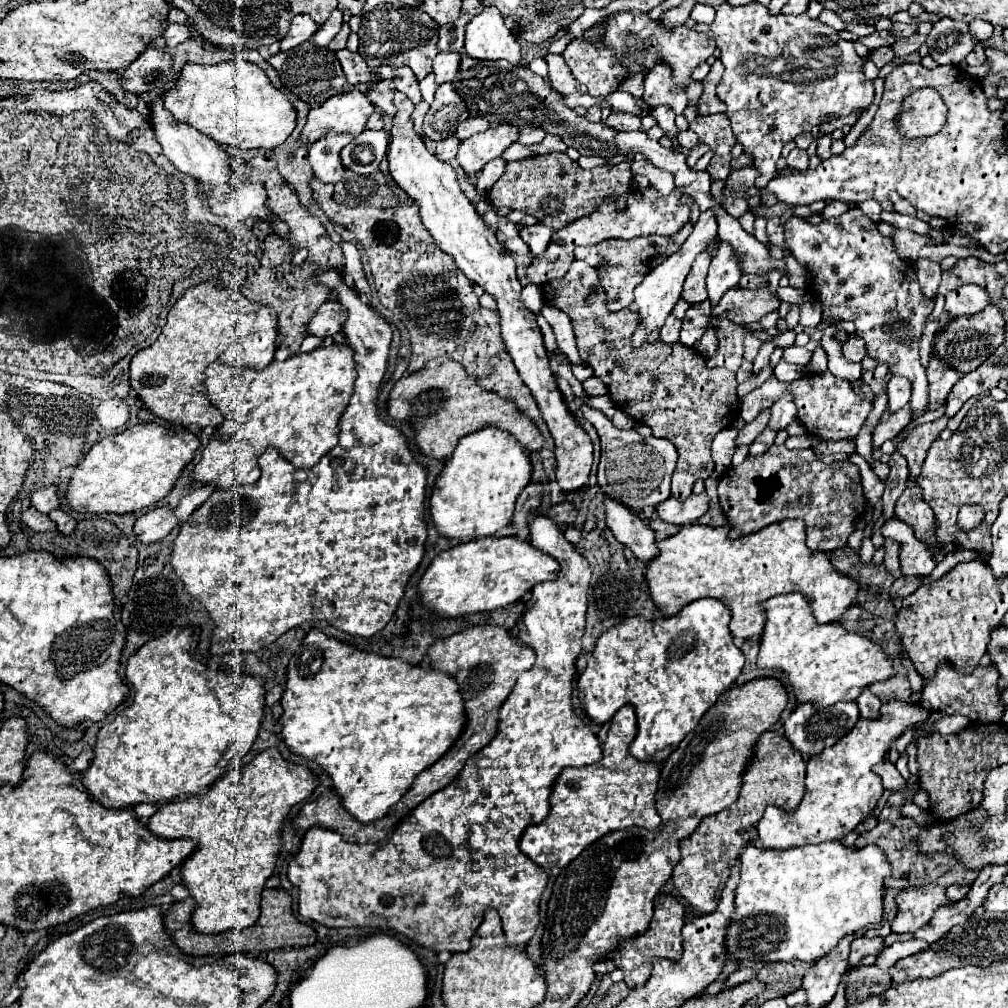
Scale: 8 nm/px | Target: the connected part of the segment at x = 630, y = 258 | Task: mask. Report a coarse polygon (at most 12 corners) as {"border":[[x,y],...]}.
{"border":[[692,232],[674,238],[610,238],[578,246],[576,260],[598,270],[606,308],[618,312],[662,258]]}

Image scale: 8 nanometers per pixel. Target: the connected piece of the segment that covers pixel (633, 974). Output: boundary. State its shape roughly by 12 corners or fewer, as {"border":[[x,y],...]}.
{"border":[[672,894],[654,902],[650,928],[612,960],[628,988],[642,986],[654,956],[682,956],[684,908]]}

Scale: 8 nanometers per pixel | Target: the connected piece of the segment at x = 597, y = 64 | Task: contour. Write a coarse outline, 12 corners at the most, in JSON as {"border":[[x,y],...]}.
{"border":[[574,40],[562,56],[592,96],[626,78],[614,52]]}

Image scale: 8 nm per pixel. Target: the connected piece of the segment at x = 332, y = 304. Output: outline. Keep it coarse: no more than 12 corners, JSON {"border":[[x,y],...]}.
{"border":[[324,302],[306,324],[308,336],[328,338],[342,330],[344,310]]}

